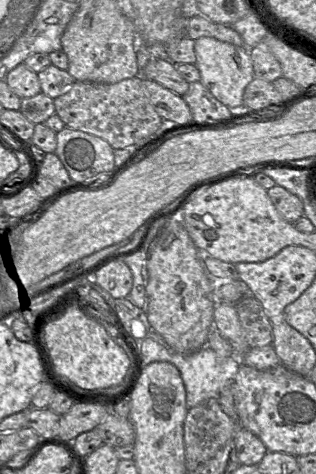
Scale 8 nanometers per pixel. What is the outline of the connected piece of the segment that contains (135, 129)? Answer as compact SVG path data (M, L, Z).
M141 75L115 84L75 82L54 99L55 114L66 127L80 130L107 141L113 149L141 143L165 123L151 104Z

